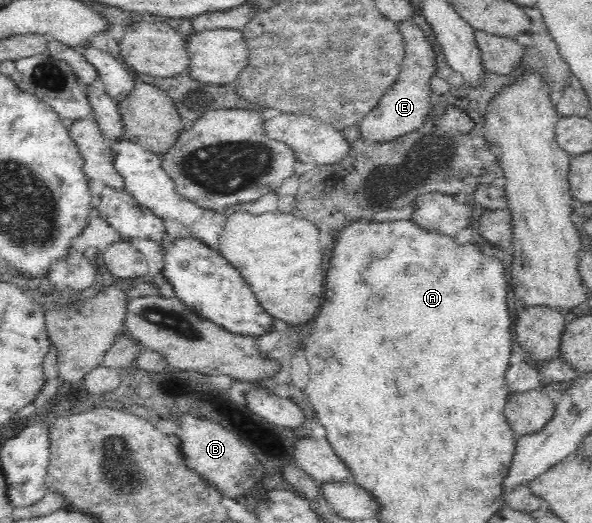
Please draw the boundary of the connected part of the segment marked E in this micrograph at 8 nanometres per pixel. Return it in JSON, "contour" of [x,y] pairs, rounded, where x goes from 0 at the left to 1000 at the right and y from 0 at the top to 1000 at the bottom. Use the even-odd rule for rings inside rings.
{"contour":[[[696,38],[672,42],[672,61],[682,78],[682,111],[669,157],[649,178],[639,199],[605,233],[605,252],[610,268],[622,273],[655,273],[676,260],[691,256],[713,241],[726,207],[726,151],[733,141],[733,99],[736,90],[726,84],[716,59]]]}

